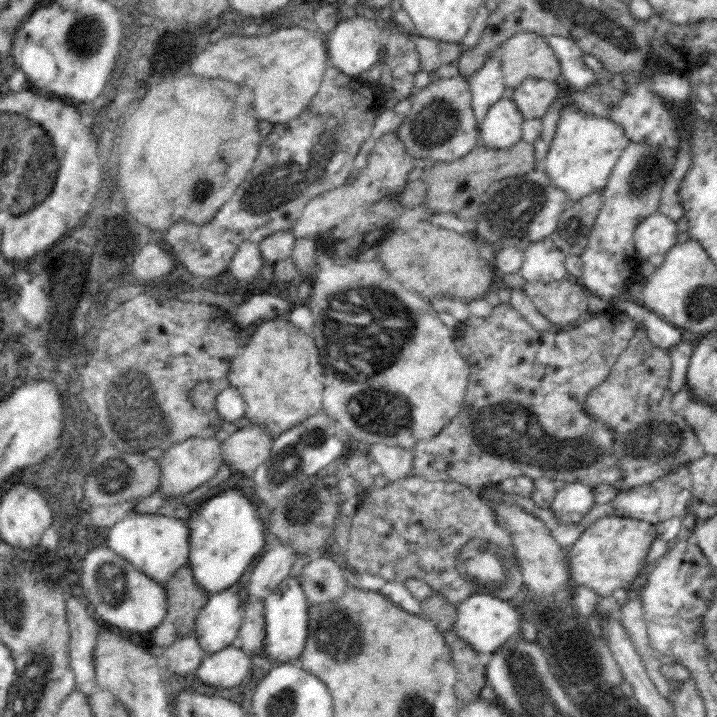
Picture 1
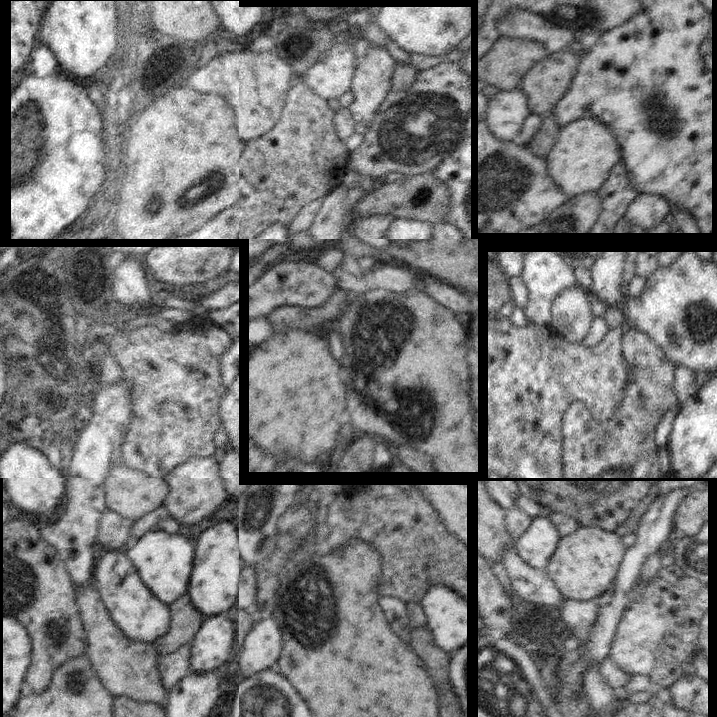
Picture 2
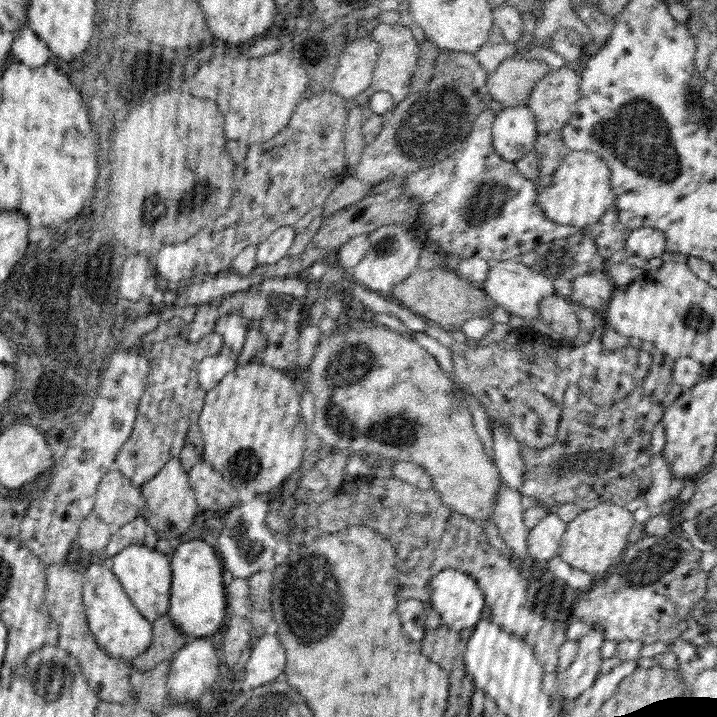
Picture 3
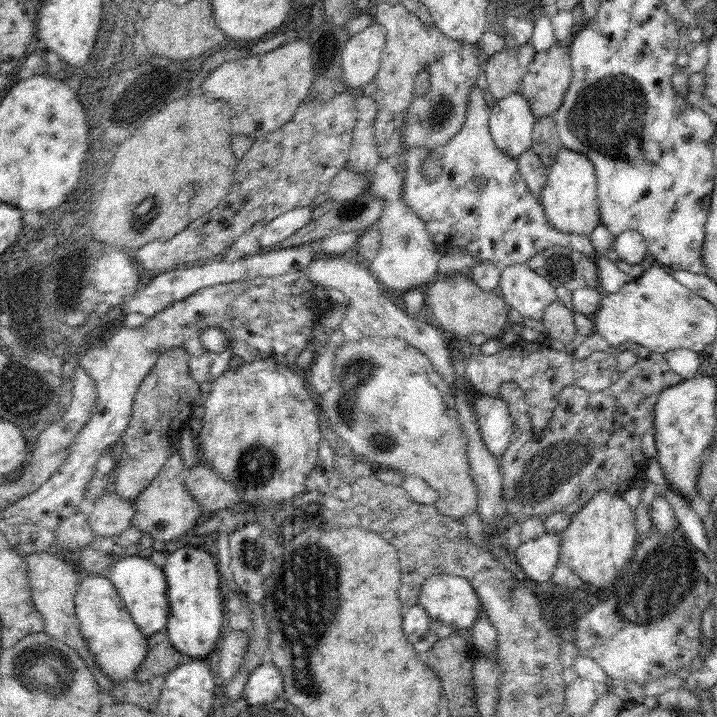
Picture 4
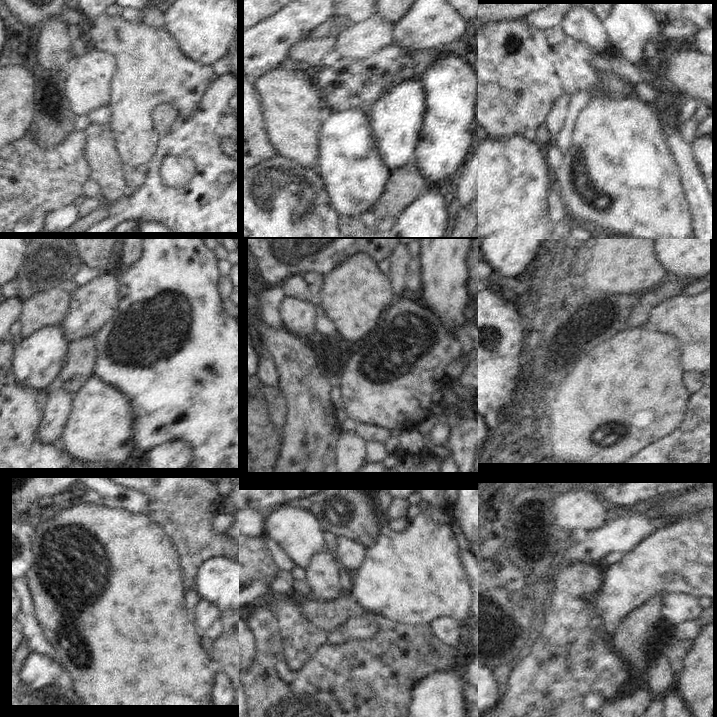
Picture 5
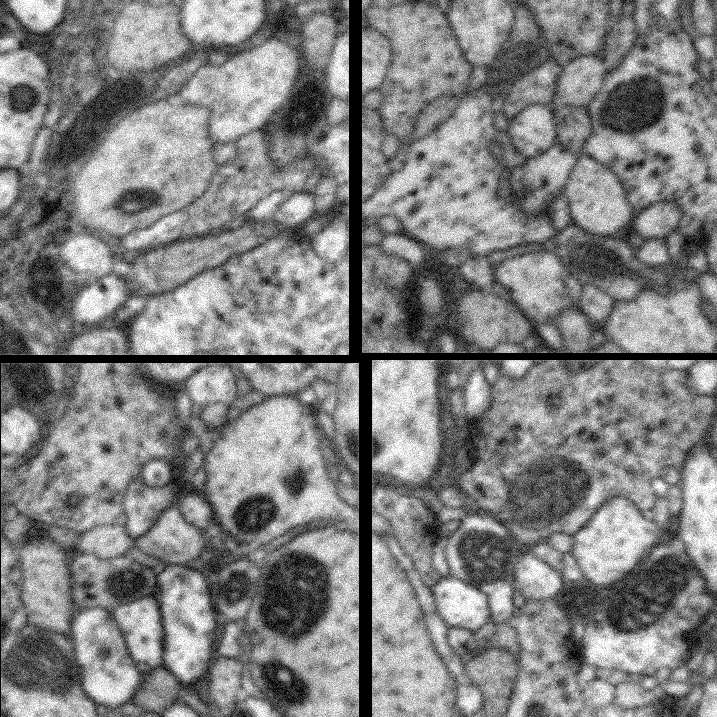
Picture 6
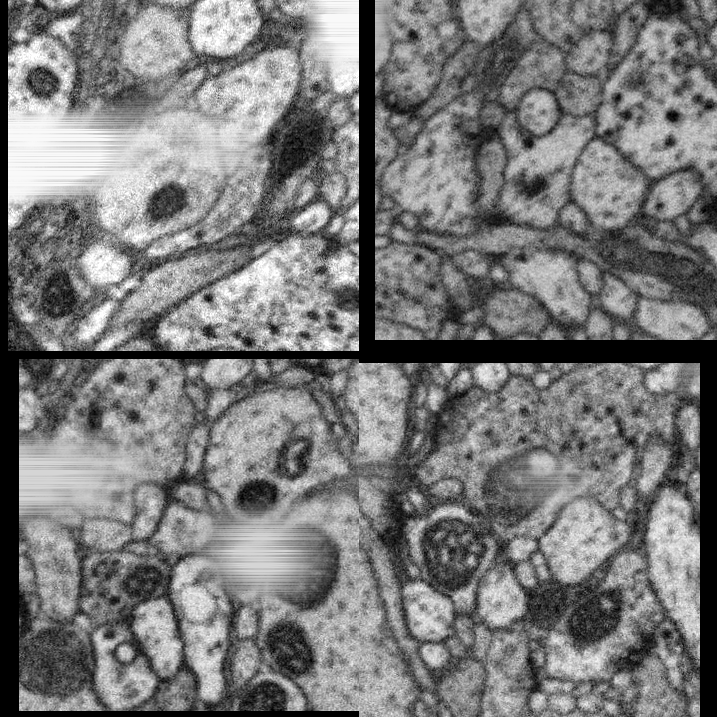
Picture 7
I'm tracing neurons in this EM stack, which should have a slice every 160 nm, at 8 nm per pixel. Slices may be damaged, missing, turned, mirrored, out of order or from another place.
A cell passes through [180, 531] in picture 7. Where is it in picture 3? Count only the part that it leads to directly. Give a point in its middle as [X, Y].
[170, 506]

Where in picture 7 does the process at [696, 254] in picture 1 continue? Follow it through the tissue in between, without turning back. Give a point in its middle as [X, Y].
[679, 324]

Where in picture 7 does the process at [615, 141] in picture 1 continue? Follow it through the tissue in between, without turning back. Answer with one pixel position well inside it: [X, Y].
[612, 191]

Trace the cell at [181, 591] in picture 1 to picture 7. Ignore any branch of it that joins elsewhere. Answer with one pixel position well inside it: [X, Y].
[177, 697]

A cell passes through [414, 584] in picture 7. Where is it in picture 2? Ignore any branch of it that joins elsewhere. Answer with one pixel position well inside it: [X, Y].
[452, 619]

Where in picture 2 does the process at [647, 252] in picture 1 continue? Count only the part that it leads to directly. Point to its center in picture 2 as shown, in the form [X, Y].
[646, 211]

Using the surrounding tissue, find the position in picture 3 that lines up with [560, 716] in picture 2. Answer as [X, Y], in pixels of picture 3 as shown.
[566, 686]

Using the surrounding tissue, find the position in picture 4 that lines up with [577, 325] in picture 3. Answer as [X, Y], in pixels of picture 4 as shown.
[572, 324]

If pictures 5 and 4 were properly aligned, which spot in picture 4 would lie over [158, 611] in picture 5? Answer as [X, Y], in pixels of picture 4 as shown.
[376, 631]

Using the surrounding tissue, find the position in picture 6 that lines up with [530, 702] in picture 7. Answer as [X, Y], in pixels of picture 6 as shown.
[567, 691]

